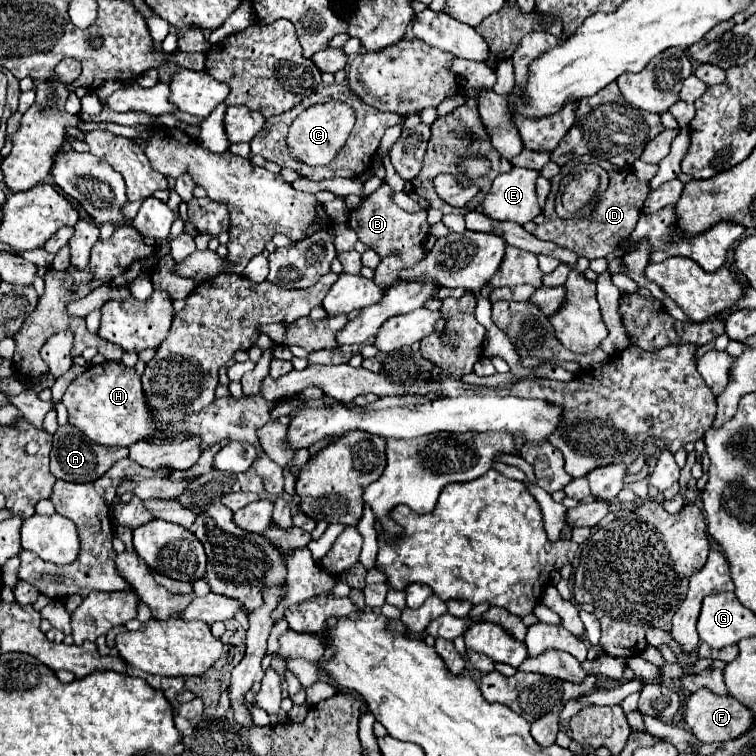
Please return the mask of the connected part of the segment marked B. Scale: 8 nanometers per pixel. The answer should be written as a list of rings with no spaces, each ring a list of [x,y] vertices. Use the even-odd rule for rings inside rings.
[[[382,184],[376,192],[364,198],[356,210],[350,210],[348,224],[356,232],[358,240],[380,256],[380,264],[374,270],[374,282],[382,288],[392,286],[402,268],[410,268],[412,264],[418,262],[418,258],[424,256],[422,240],[428,236],[428,228],[430,228],[426,220],[426,210],[418,210],[418,212],[402,210],[392,200],[392,188],[388,184]],[[392,250],[398,250],[400,254],[392,256]]]

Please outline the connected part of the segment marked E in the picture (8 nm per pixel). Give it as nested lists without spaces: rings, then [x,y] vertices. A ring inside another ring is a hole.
[[[512,168],[506,174],[500,174],[492,180],[492,188],[486,192],[482,200],[482,214],[498,220],[498,222],[516,222],[516,224],[526,224],[534,220],[540,214],[540,206],[536,202],[536,192],[534,192],[534,182],[540,174],[536,170],[528,168]]]

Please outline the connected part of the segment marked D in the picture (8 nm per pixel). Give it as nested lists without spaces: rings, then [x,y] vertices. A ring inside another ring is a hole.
[[[610,164],[606,170],[610,176],[610,184],[602,192],[598,202],[594,204],[594,212],[590,218],[578,218],[578,216],[568,218],[568,220],[558,218],[558,214],[554,212],[554,192],[550,192],[546,206],[544,206],[546,220],[532,232],[532,236],[540,238],[540,240],[550,240],[562,248],[570,248],[578,256],[586,256],[590,260],[612,254],[612,250],[616,250],[620,240],[626,238],[634,230],[634,226],[642,214],[642,204],[650,192],[650,184],[638,180],[630,168],[616,168]]]

